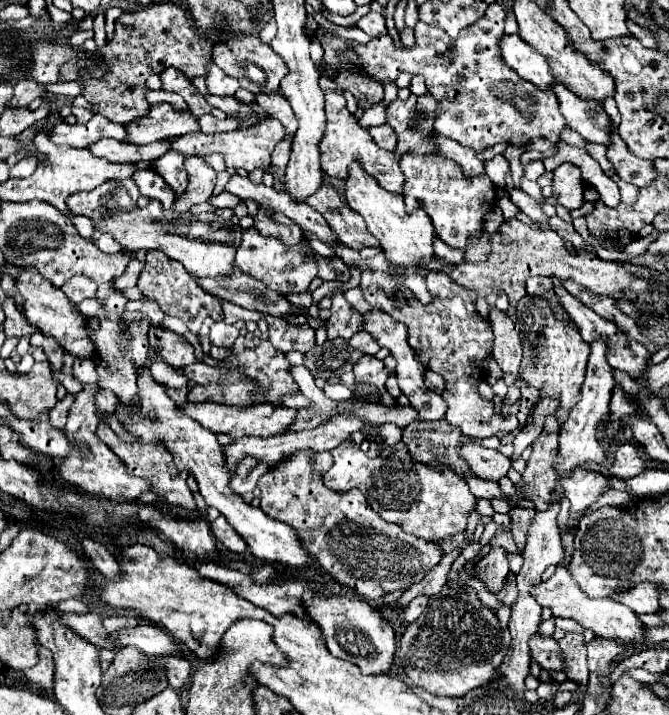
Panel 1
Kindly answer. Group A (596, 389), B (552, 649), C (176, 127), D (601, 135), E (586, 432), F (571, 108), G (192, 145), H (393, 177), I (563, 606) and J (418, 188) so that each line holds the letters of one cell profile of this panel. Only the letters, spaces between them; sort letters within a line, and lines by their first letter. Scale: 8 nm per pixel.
A E
B
C
D F
G
H
I
J

